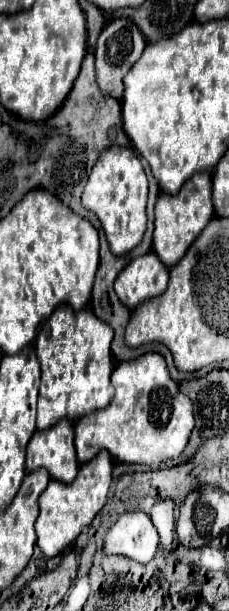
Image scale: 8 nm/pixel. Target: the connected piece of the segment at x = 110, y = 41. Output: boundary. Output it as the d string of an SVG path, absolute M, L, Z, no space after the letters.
M116 18L110 24L106 24L106 28L102 30L98 44L96 44L96 80L98 80L100 90L106 96L112 96L116 100L122 98L122 94L124 94L122 78L128 74L132 64L142 56L144 48L146 48L146 38L142 36L142 32L138 30L138 26L132 20Z

